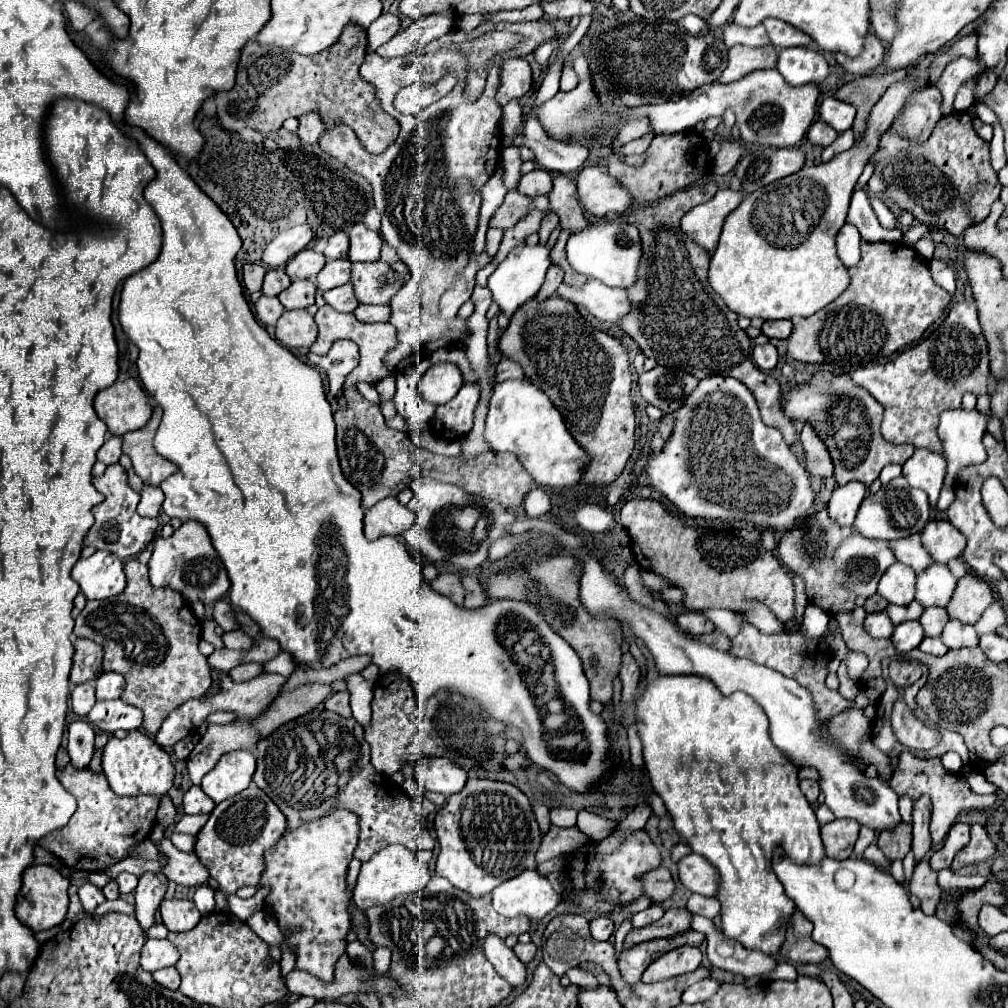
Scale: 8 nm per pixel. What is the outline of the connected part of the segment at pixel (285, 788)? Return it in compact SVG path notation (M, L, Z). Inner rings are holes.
M315 708L261 740L255 756L257 772L253 782L285 812L289 820L287 830L331 814L337 808L349 808L361 818L359 846L355 850L355 858L361 862L389 844L403 844L413 852L433 850L435 838L429 832L427 820L435 804L427 798L405 794L389 778L373 770L363 728L353 718L341 718L335 712Z

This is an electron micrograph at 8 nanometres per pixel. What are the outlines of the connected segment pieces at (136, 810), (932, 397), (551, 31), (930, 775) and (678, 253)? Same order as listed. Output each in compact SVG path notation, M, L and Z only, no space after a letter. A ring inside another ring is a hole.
M67 764L57 772L63 788L75 796L77 810L69 824L47 834L39 844L49 848L73 870L103 870L113 862L129 856L129 848L145 840L155 824L155 812L159 806L159 796L117 796L103 774L95 776L89 768L77 770Z
M971 298L955 302L945 320L913 348L903 350L897 358L887 363L873 362L857 368L851 378L869 390L875 400L885 408L881 422L883 440L891 444L911 444L915 448L927 448L941 452L937 438L939 414L943 410L959 408L965 392L975 396L987 394L989 380L989 350L979 326L977 304Z
M541 18L533 22L533 26L527 24L511 24L511 22L489 22L487 26L479 26L471 34L465 34L461 30L455 30L447 36L442 36L427 44L423 50L417 50L409 56L399 58L381 58L375 52L365 54L365 62L361 64L361 70L365 72L361 78L365 82L371 82L377 88L381 106L385 110L391 110L391 116L401 124L401 132L397 140L383 152L383 154L369 154L363 152L361 144L355 140L355 134L349 126L338 126L328 130L319 138L319 148L333 156L335 160L343 162L347 168L351 168L355 174L367 178L373 186L373 198L375 208L381 214L381 234L383 240L389 242L399 258L409 266L409 284L391 300L391 318L389 322L397 328L397 348L387 354L385 364L391 372L401 372L411 364L417 364L422 357L431 354L439 348L447 348L459 344L467 334L467 320L465 318L453 318L443 320L439 316L439 298L445 290L449 290L459 272L469 262L469 252L473 246L473 236L477 232L477 220L479 220L479 208L481 208L481 188L489 180L489 176L495 172L499 164L499 118L501 118L501 106L495 100L495 94L501 84L499 68L495 72L495 66L489 70L483 70L481 66L468 65L468 78L475 88L485 88L483 94L475 102L467 102L463 96L463 90L459 90L459 98L451 96L447 98L445 106L439 108L425 108L417 116L403 116L393 108L395 94L415 82L415 70L421 70L419 56L423 54L443 50L444 54L460 54L456 50L459 42L475 40L477 36L491 32L491 30L511 30L525 36L525 42L517 46L517 50L511 50L509 54L503 54L503 58L521 58L537 50L539 44L551 40L557 36L555 28L549 20ZM425 132L431 132L431 138L441 140L425 140ZM441 148L447 150L451 156L441 156ZM467 178L471 180L473 190L467 194L459 194L457 180Z
M901 752L899 754L899 766L897 770L893 772L893 778L889 782L889 786L899 794L899 796L909 796L913 802L919 800L923 794L927 794L931 798L931 840L933 844L939 844L949 828L955 824L955 818L963 812L969 812L969 810L989 810L989 808L997 808L997 796L991 794L991 796L981 796L981 794L975 794L967 782L967 776L965 772L947 772L939 758L931 758L931 760L921 760L917 756L913 756L911 752Z
M713 182L691 186L629 214L629 222L637 226L641 234L643 258L635 284L627 288L631 310L617 322L617 326L639 344L647 358L653 358L661 366L689 370L689 374L699 380L715 374L741 380L753 392L763 422L781 430L785 442L791 446L797 442L797 434L793 422L785 418L779 406L781 390L777 380L767 378L753 364L751 342L737 326L737 314L725 306L725 302L711 290L707 282L709 252L693 242L693 238L689 238L679 226L683 214L687 214L697 204L707 202L715 192L717 186Z

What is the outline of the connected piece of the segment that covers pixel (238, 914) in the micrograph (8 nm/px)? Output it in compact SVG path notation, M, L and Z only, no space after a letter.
M263 888L263 890L258 890L255 896L251 896L251 898L247 898L247 900L237 898L237 896L233 894L233 898L229 900L229 910L231 910L231 914L233 914L237 920L247 922L249 916L253 916L257 910L263 908L263 898L265 898L268 893L269 889Z

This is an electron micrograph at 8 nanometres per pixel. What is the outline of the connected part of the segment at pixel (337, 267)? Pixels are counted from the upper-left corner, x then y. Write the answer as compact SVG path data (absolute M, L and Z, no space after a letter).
M327 260L325 268L317 274L317 288L331 290L343 286L351 280L351 262L349 260Z

